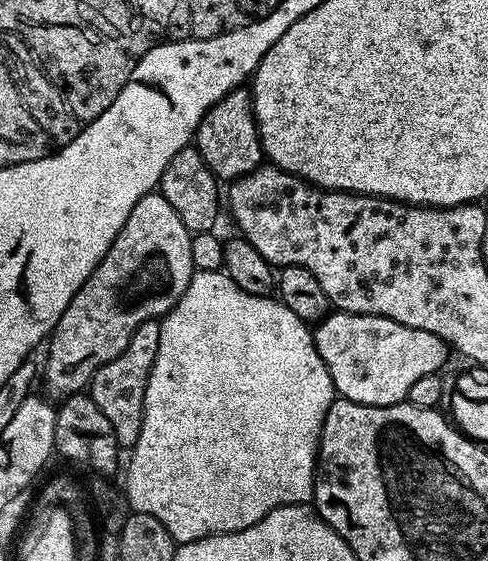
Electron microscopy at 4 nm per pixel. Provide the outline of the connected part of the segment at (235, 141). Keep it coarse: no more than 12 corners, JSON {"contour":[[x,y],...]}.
{"contour":[[247,87],[206,110],[194,146],[220,182],[265,163]]}

